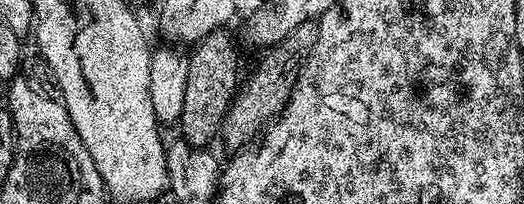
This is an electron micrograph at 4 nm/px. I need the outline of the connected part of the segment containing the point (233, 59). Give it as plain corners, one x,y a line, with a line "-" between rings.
227,30
210,32
190,49
187,56
189,74
185,82
185,102
181,105
181,118
177,125
182,139
195,148
207,148
210,140
220,135
231,97
240,83
239,52
231,45

